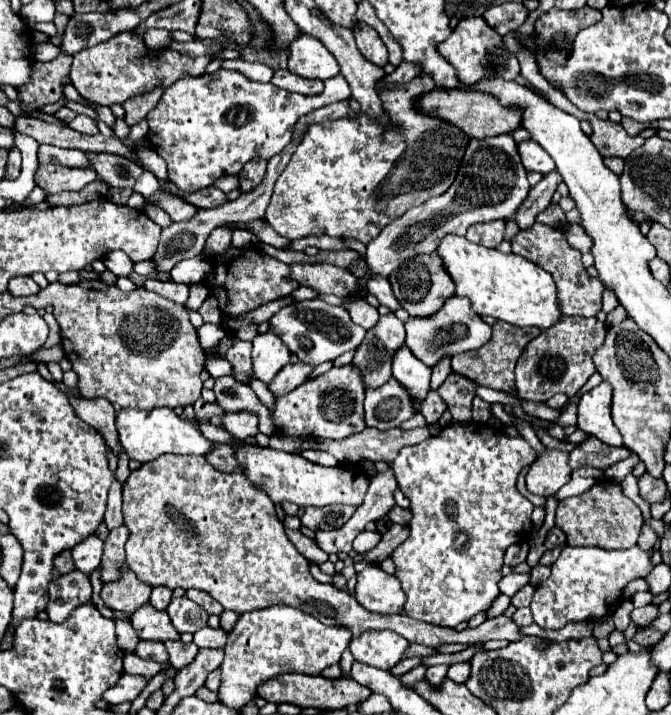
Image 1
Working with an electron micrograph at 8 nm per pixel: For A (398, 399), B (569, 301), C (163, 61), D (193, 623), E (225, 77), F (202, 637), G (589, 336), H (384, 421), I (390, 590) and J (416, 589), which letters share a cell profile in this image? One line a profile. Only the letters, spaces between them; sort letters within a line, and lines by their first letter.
A H
B
C
D
E
F
G
I
J

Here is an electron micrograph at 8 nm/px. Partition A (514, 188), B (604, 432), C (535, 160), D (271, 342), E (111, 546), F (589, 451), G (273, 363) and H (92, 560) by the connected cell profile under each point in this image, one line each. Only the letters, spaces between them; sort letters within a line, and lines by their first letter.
A
B
C
D G
E
F
H

